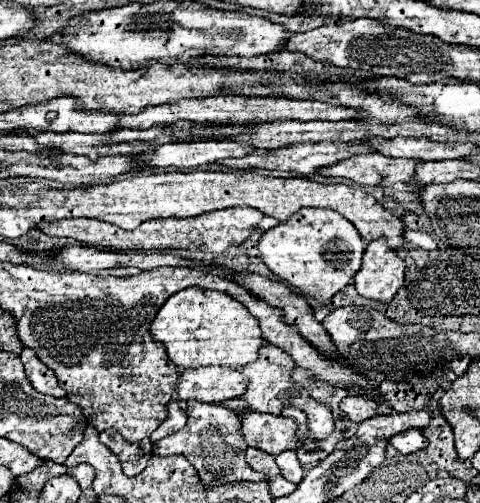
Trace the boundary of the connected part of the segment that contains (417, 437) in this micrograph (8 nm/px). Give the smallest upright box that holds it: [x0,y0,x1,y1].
[389,428,429,454]

